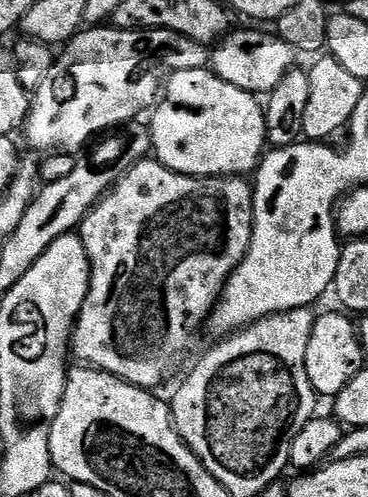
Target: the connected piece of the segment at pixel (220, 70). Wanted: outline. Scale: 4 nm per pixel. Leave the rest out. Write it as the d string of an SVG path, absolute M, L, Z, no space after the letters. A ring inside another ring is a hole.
M258 29L262 31L237 31L231 30L218 40L216 46L210 51L209 66L214 74L218 75L224 81L228 81L228 85L236 85L236 89L244 89L248 94L255 97L265 97L270 94L272 89L276 89L276 85L280 85L280 81L285 75L295 70L296 52L293 47L278 38L277 34L268 32L266 29Z

